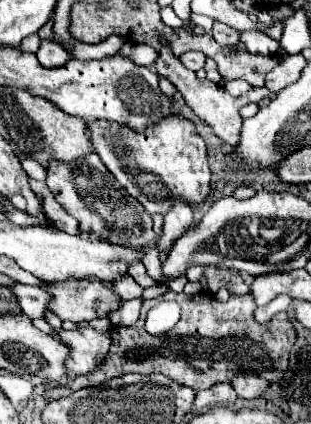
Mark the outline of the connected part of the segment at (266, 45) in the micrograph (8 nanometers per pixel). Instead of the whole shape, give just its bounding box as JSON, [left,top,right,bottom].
[240,31,278,55]

